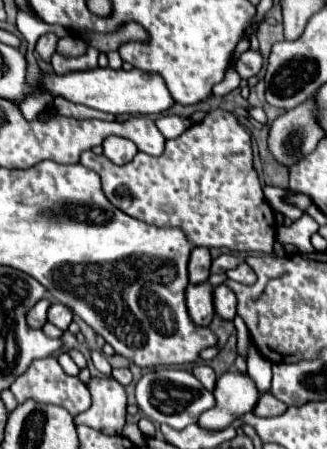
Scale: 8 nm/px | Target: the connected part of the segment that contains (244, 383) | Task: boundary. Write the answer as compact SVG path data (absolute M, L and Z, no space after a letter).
M237 370L219 376L213 394L217 400L215 408L207 410L197 420L203 430L225 430L225 426L231 426L241 414L251 412L259 400L255 384L247 374L239 374Z

